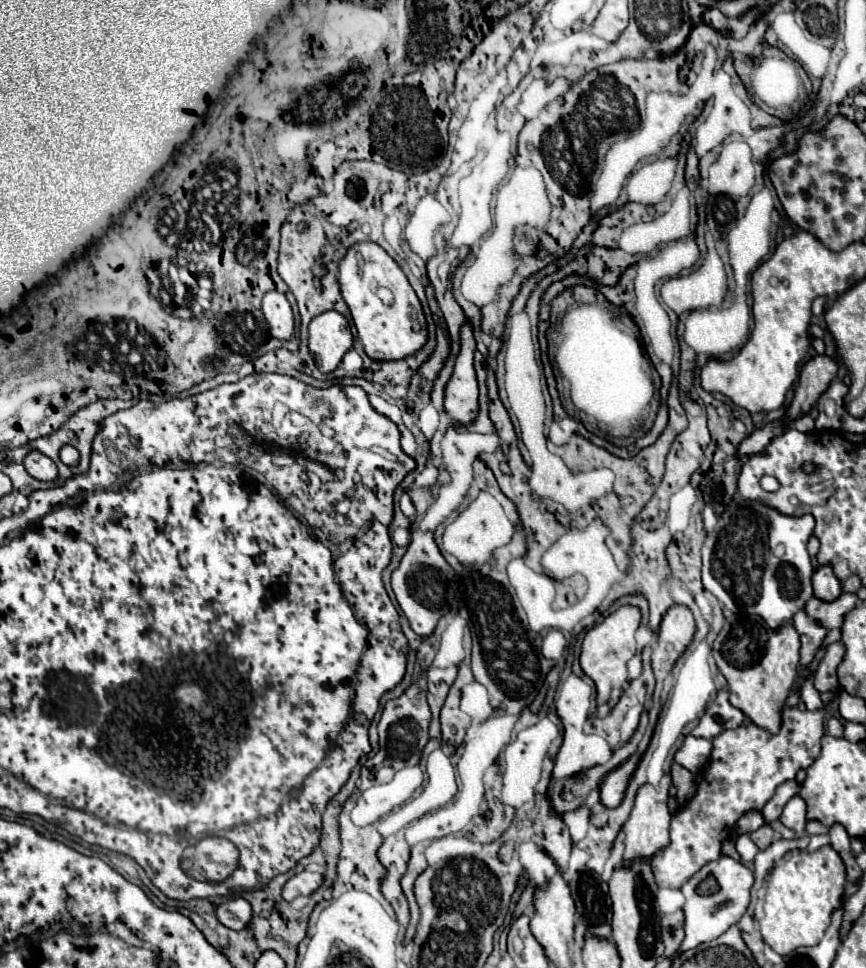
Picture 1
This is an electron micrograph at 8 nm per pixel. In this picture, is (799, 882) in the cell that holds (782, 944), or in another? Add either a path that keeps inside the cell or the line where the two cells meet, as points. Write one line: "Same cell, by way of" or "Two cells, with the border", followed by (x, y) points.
Same cell, by way of (791, 936), (815, 919)

